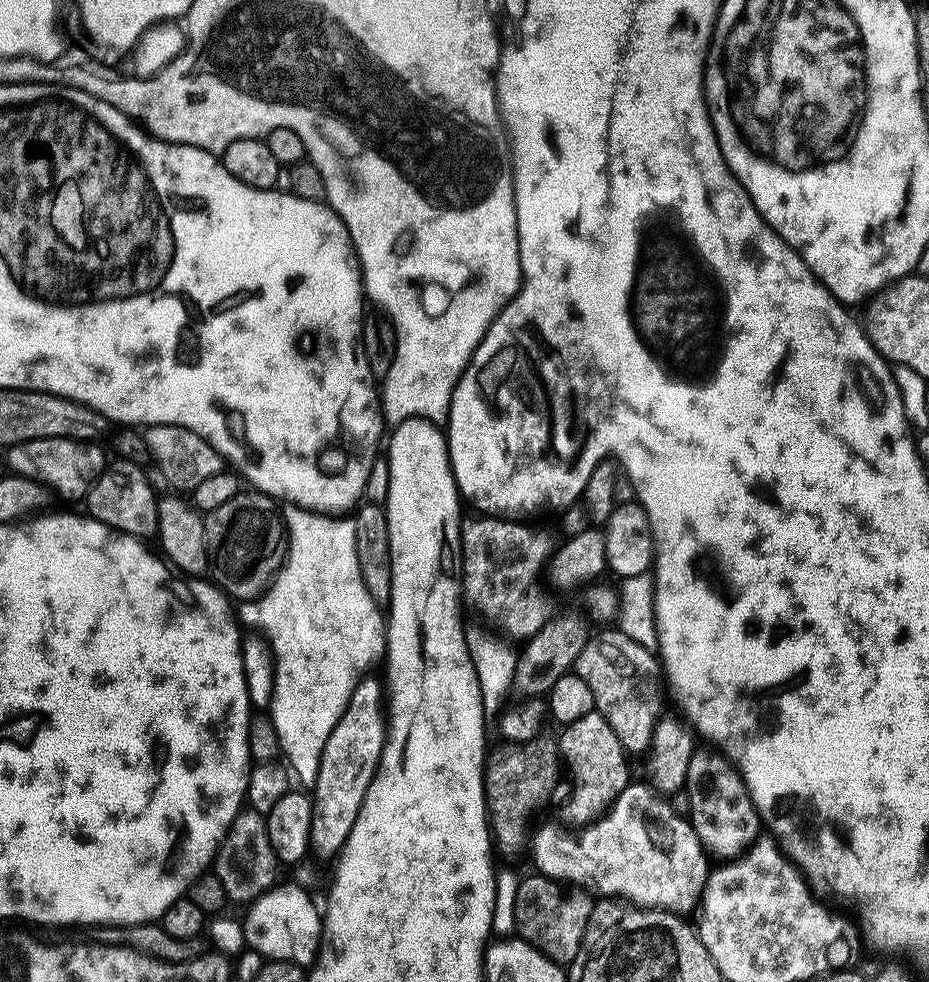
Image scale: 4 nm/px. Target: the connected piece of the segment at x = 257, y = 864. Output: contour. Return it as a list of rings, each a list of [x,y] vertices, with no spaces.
[[[242,810],[234,818],[226,838],[222,838],[214,861],[216,877],[218,882],[222,882],[229,901],[251,902],[268,891],[277,883],[276,868],[278,869],[278,861],[274,846],[270,842],[267,819],[261,813]]]

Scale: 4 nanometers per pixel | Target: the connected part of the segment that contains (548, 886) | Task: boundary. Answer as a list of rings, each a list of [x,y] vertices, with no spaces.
[[[539,874],[528,876],[517,886],[516,897],[512,900],[515,935],[548,956],[554,963],[568,966],[584,944],[584,935],[587,934],[588,923],[592,920],[591,899],[593,897],[583,887],[565,886],[561,881]]]

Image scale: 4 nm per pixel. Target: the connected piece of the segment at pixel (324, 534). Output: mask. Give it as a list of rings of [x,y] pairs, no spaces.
[[[288,506],[285,509],[283,509],[282,515],[284,518],[284,527],[288,529],[288,559],[284,561],[283,568],[276,573],[275,580],[268,585],[263,596],[259,597],[255,602],[244,602],[239,605],[238,616],[245,625],[247,625],[246,623],[257,624],[268,635],[268,640],[272,643],[272,652],[276,655],[276,664],[274,663],[274,675],[270,681],[270,715],[280,739],[280,751],[283,759],[286,761],[287,767],[290,769],[291,775],[295,779],[297,776],[302,783],[308,784],[304,786],[312,786],[316,782],[322,750],[326,746],[326,738],[330,738],[330,730],[334,730],[334,726],[342,718],[342,714],[346,710],[346,706],[350,702],[354,690],[360,685],[360,681],[364,679],[369,669],[371,669],[368,667],[379,656],[381,659],[385,655],[386,616],[385,613],[380,613],[383,612],[381,605],[376,604],[374,598],[370,598],[370,594],[362,582],[362,574],[358,570],[358,554],[354,550],[355,519],[337,518],[332,514],[309,512],[307,508],[298,508],[295,506]]]

